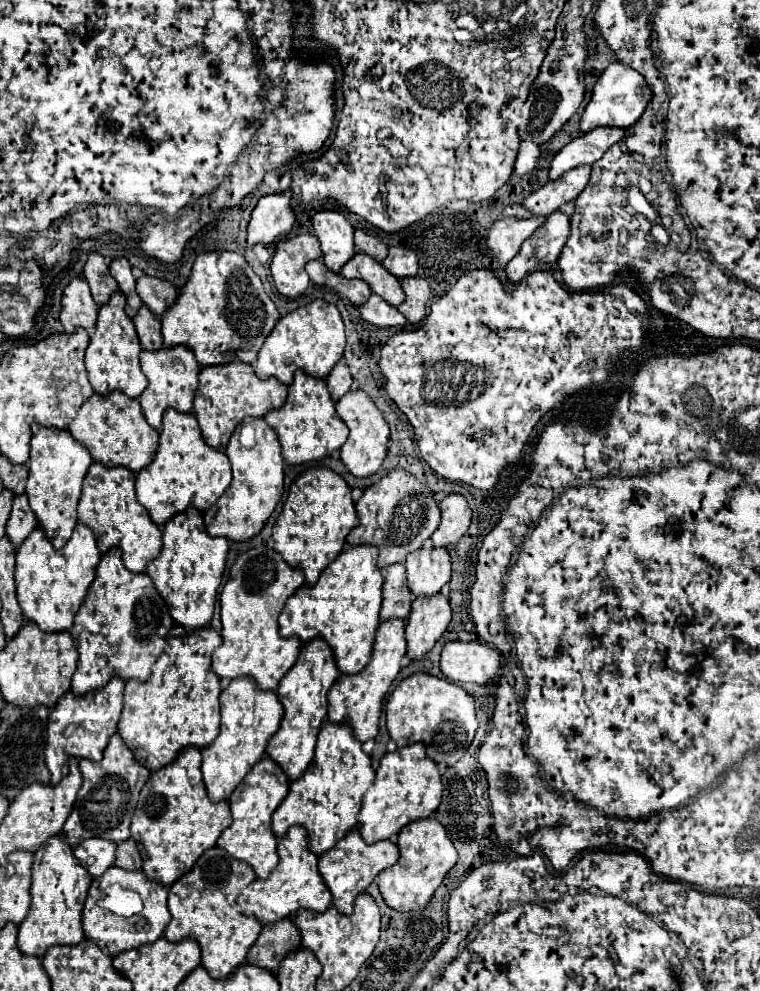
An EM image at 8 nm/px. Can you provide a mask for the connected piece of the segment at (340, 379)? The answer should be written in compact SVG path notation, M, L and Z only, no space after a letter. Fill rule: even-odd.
M337 362L327 376L327 386L329 386L331 398L339 400L351 388L351 382L353 382L353 378L351 378L349 366L343 362Z

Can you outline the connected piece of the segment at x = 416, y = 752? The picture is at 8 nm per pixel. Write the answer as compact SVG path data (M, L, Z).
M413 742L409 746L397 748L395 752L387 752L381 758L377 776L373 786L365 792L357 828L365 842L373 844L377 840L385 840L395 836L407 822L431 816L441 804L443 784L437 764L429 760L423 742Z

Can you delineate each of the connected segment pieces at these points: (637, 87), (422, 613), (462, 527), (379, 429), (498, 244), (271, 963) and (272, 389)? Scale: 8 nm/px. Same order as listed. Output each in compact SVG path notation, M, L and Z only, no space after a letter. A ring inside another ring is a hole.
M615 60L605 68L605 72L599 76L599 80L593 88L593 96L581 116L581 132L589 132L599 126L629 128L641 118L641 114L649 106L651 98L653 98L653 90L647 86L645 78L637 70Z
M441 592L433 596L417 596L413 600L413 608L405 628L407 656L415 660L427 654L449 628L451 614L453 608L449 604L449 598Z
M449 494L439 502L441 506L441 524L433 532L433 546L451 546L457 544L459 538L471 526L471 508L463 494Z
M349 390L337 404L337 412L343 418L343 422L349 426L349 438L341 446L341 460L349 468L349 472L357 478L365 478L375 474L387 454L387 440L389 440L389 424L383 416L383 412L375 406L375 402L369 398L363 390Z
M531 216L527 220L523 220L523 218L499 218L499 220L495 220L487 232L487 246L495 254L495 260L501 266L507 266L507 262L519 252L521 244L543 222L545 222L543 216Z
M283 918L281 922L263 926L259 938L255 940L247 954L247 962L275 972L283 956L291 950L297 950L299 946L301 946L299 928L291 918Z
M231 360L221 366L205 366L199 372L199 388L195 392L193 414L209 446L225 450L235 426L249 416L265 416L269 410L279 408L287 398L287 386L277 378L257 378L251 364Z

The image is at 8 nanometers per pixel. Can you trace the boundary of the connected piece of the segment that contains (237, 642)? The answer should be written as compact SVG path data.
M255 546L243 552L231 566L231 578L225 582L221 602L223 644L213 654L213 670L221 678L251 676L263 690L275 690L277 682L297 662L301 640L279 634L279 614L293 590L305 582L303 570L283 562L283 556L269 546Z

